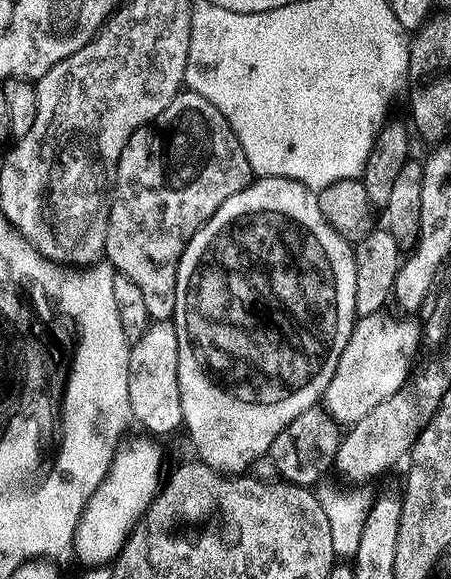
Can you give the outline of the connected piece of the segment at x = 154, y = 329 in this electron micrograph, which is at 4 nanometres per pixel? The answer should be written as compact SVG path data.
M159 319L150 322L149 327L143 333L143 337L139 337L139 341L131 344L129 349L129 409L134 420L137 419L142 423L144 430L149 433L157 433L153 431L173 431L176 427L182 426L181 418L181 394L179 393L179 337L175 333L175 325L167 319Z

